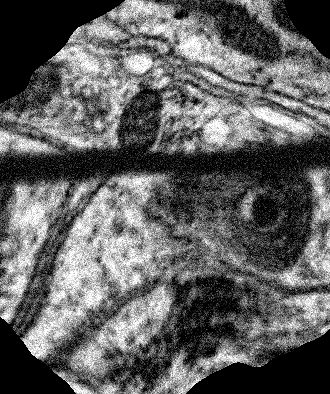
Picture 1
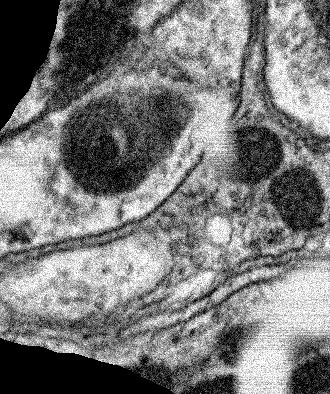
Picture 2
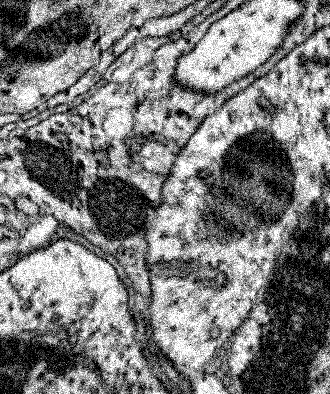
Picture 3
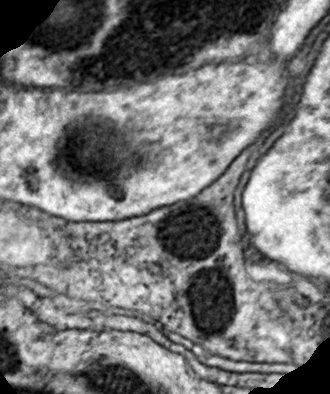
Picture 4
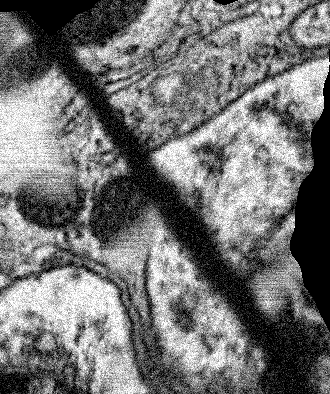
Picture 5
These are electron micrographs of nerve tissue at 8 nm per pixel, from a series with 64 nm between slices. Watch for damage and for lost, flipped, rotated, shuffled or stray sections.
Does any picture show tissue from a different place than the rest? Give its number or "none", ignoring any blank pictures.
none

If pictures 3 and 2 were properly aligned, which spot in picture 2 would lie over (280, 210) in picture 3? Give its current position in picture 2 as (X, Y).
(93, 111)

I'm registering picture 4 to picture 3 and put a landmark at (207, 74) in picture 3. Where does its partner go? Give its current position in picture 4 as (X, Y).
(50, 244)

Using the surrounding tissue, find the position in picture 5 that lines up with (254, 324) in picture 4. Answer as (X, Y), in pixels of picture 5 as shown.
(3, 223)

